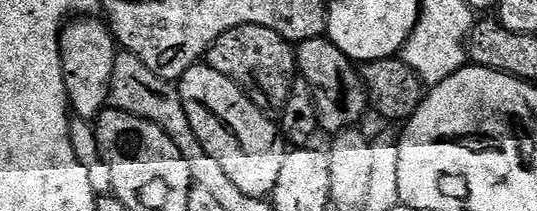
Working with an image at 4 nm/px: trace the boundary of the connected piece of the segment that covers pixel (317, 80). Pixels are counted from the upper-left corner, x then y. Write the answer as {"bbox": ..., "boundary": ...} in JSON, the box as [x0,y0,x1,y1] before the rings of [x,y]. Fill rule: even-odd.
{"bbox":[295,36,370,134],"boundary":[[[315,36],[314,38],[310,38],[309,40],[299,41],[295,45],[296,49],[296,71],[298,73],[299,79],[304,80],[306,82],[306,86],[310,86],[310,90],[312,91],[312,97],[314,98],[314,102],[316,103],[316,117],[318,118],[318,122],[320,123],[320,128],[323,131],[328,131],[328,134],[335,134],[338,132],[346,132],[357,127],[356,124],[360,119],[364,116],[364,111],[367,113],[369,111],[370,105],[368,103],[368,92],[364,89],[364,77],[362,75],[361,69],[357,67],[354,61],[349,58],[342,50],[338,50],[338,46],[334,46],[334,42],[325,38],[324,36]]]}

